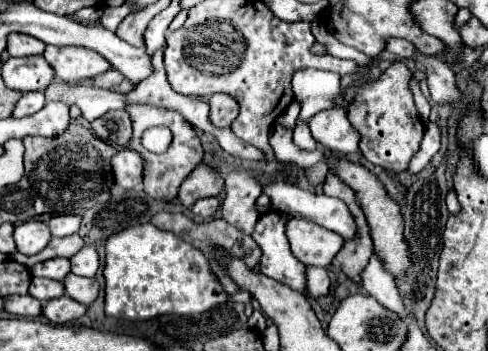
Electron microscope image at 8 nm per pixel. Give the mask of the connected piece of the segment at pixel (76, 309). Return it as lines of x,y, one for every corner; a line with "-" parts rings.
63,295
59,299
47,301
47,305
43,307
43,317
49,319
49,323
53,323
53,325
65,325
65,323
71,323
77,317
81,317
85,313
85,309
87,307
73,301
69,295

